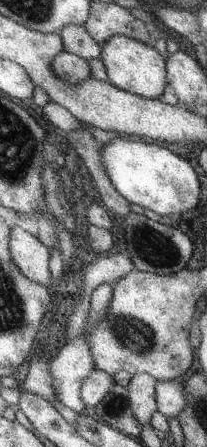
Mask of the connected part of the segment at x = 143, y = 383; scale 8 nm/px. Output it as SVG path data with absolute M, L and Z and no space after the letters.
M147 373L132 375L128 384L129 404L139 426L151 425L151 416L157 411L156 384L158 380Z

